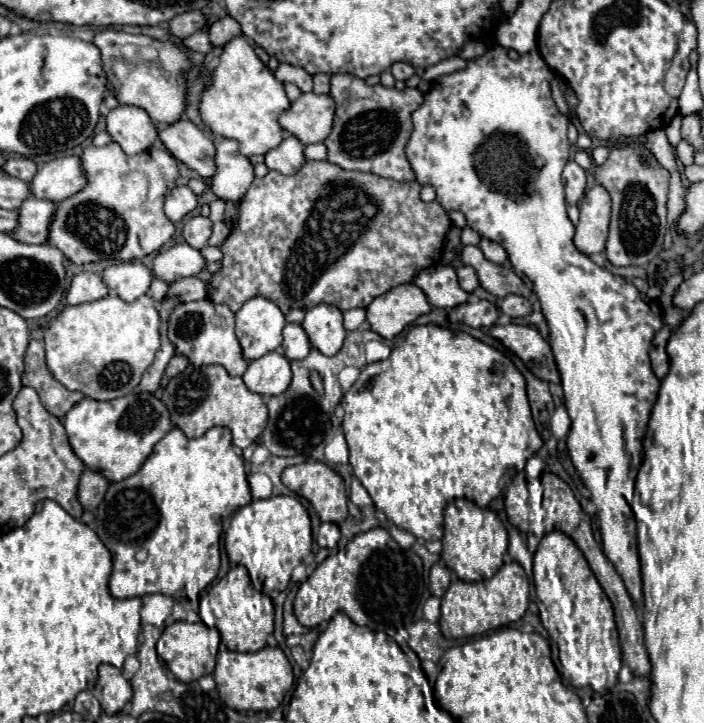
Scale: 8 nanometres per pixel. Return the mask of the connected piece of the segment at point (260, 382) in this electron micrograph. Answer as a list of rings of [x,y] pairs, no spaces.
[[[272,351],[260,359],[250,361],[242,379],[252,393],[262,397],[282,395],[292,379],[290,361],[278,351]]]

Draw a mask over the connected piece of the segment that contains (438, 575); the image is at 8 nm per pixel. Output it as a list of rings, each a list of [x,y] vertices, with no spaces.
[[[436,563],[430,569],[430,591],[432,591],[432,595],[442,597],[444,591],[448,589],[448,585],[450,585],[450,571],[442,563]]]

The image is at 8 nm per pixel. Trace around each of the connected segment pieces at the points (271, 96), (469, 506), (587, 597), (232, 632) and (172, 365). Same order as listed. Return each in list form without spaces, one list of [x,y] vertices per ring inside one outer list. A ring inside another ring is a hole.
[[[242,37],[230,39],[220,53],[220,63],[212,71],[210,85],[200,99],[200,117],[204,125],[222,137],[236,139],[242,155],[264,155],[284,139],[278,115],[290,107],[284,85],[276,81],[272,71],[258,59],[254,47]]]
[[[458,499],[444,511],[442,545],[442,561],[450,571],[454,571],[462,581],[484,581],[502,567],[508,535],[504,523],[490,509],[480,509],[468,499]]]
[[[550,531],[542,537],[533,559],[539,617],[549,634],[550,640],[546,641],[560,677],[576,688],[592,687],[598,693],[610,691],[618,681],[622,649],[612,603],[590,571],[582,551],[562,531]]]
[[[242,565],[232,567],[207,593],[200,598],[198,613],[208,627],[220,631],[222,643],[236,645],[240,653],[266,647],[266,637],[274,631],[274,604],[268,595],[252,587],[250,575]]]
[[[174,355],[172,359],[170,359],[170,363],[168,363],[168,367],[166,367],[166,371],[164,371],[164,379],[160,381],[162,383],[162,387],[166,387],[180,371],[184,371],[186,369],[186,365],[188,365],[188,361],[184,359],[184,357],[180,357],[180,355]]]

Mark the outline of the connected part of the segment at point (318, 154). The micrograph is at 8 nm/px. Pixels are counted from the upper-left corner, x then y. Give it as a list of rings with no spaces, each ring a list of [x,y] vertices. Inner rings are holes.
[[[310,143],[304,147],[306,159],[326,159],[326,147],[324,143]]]

